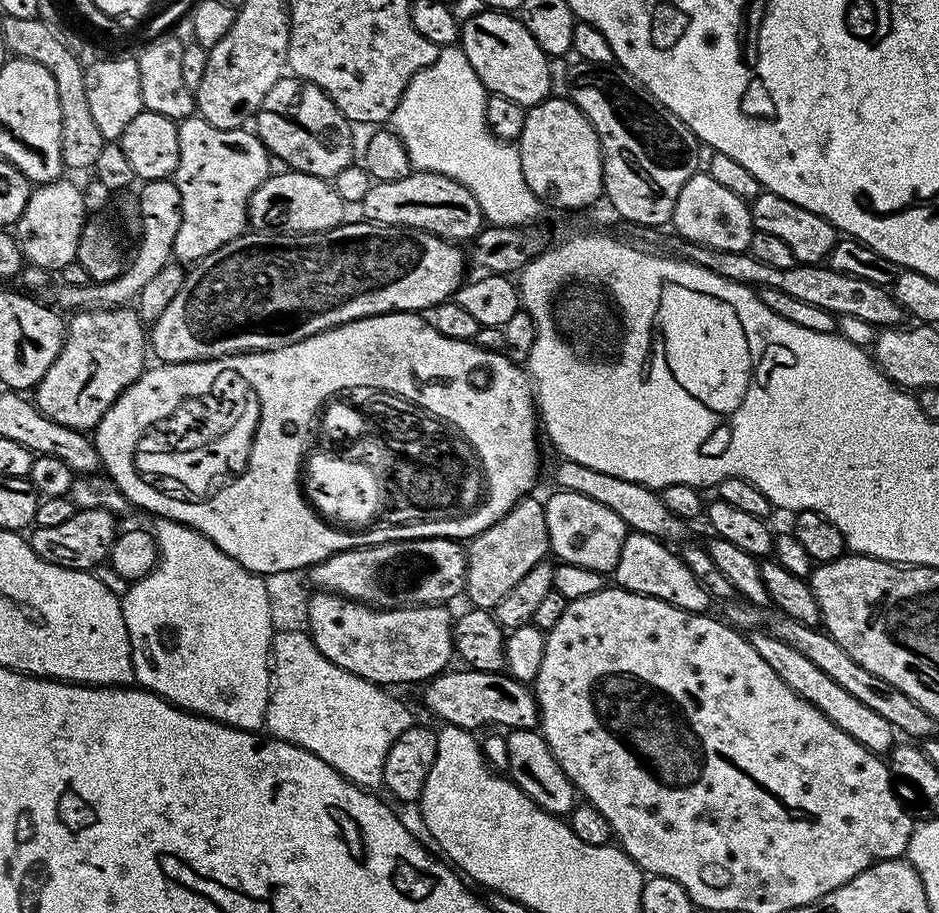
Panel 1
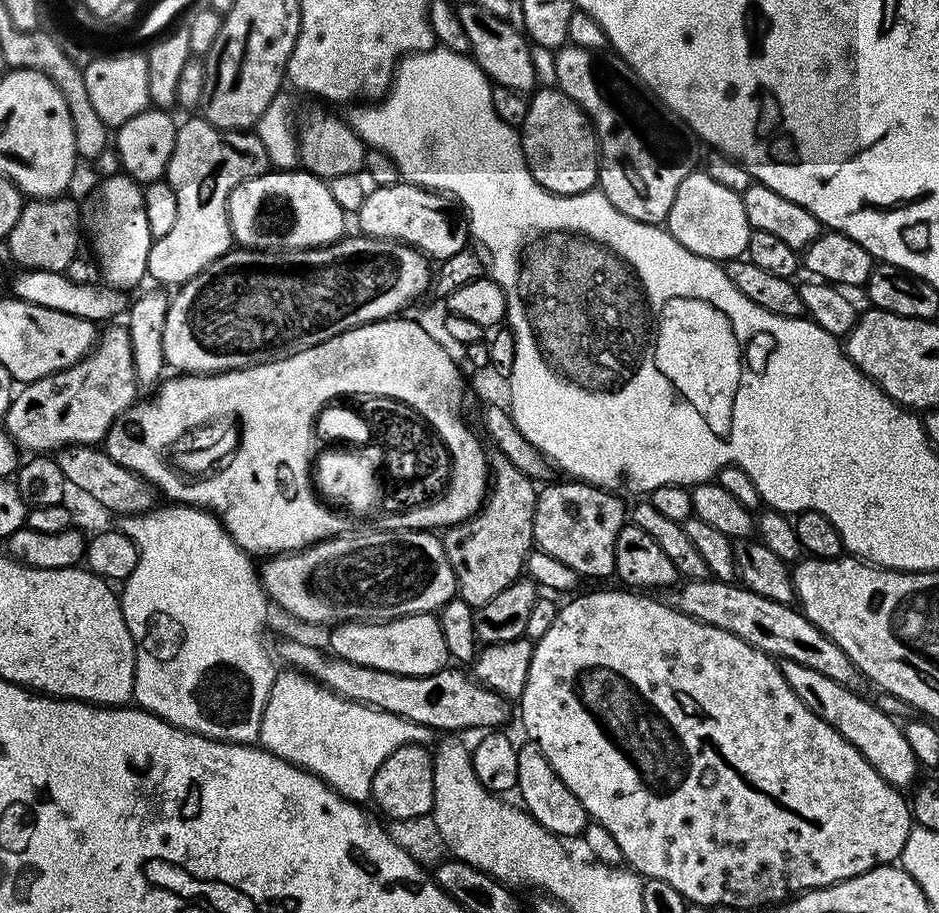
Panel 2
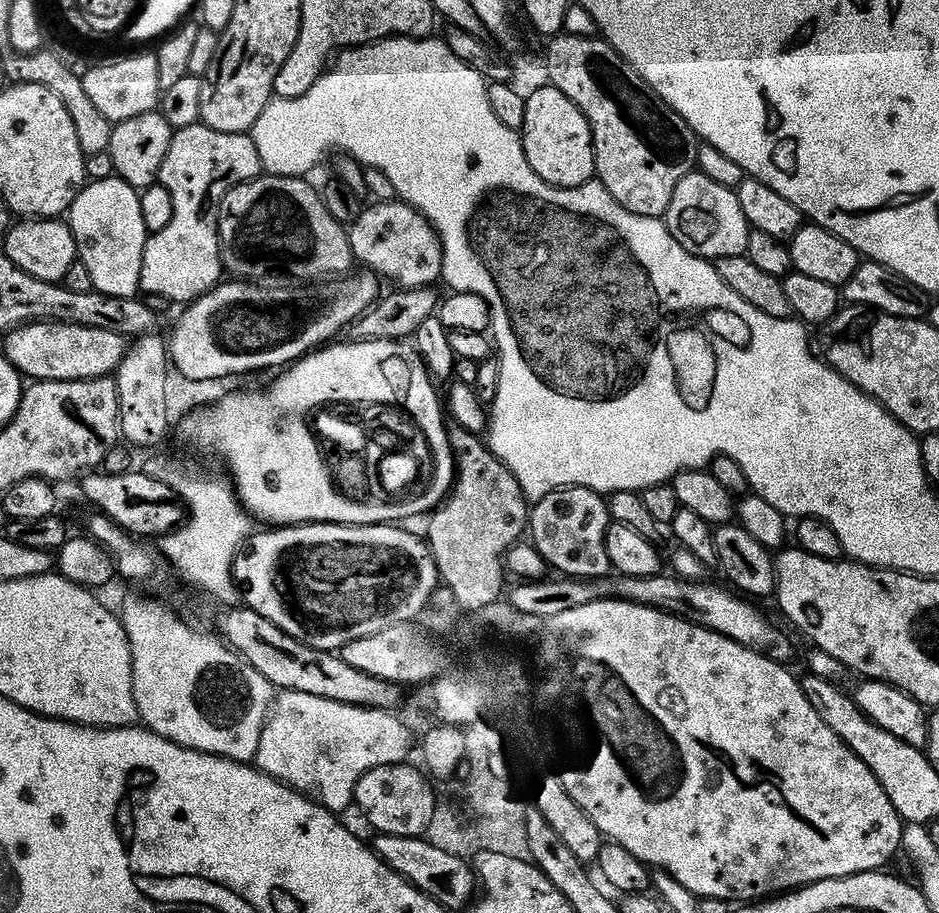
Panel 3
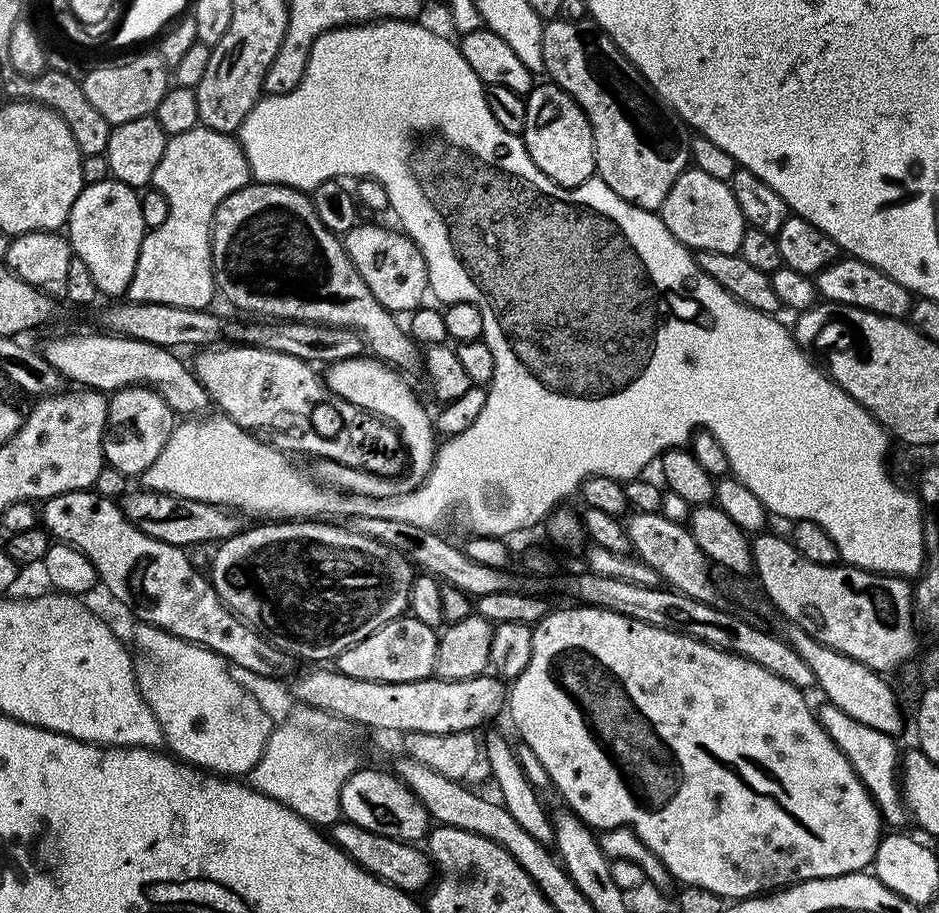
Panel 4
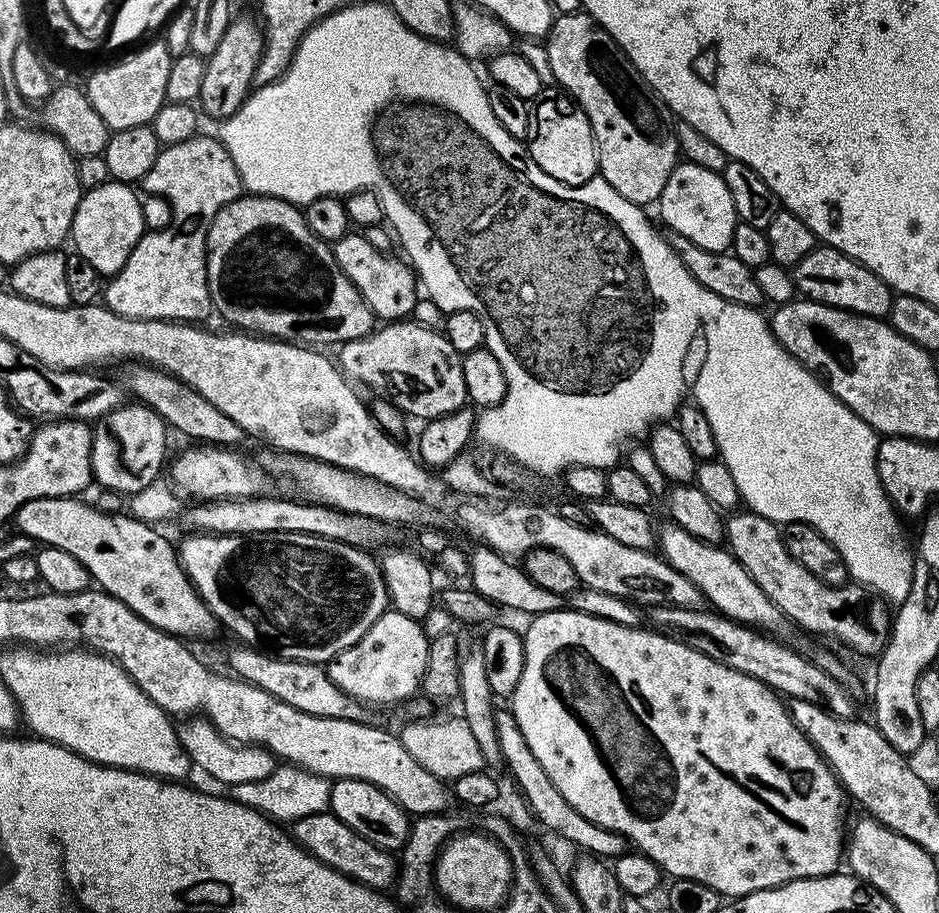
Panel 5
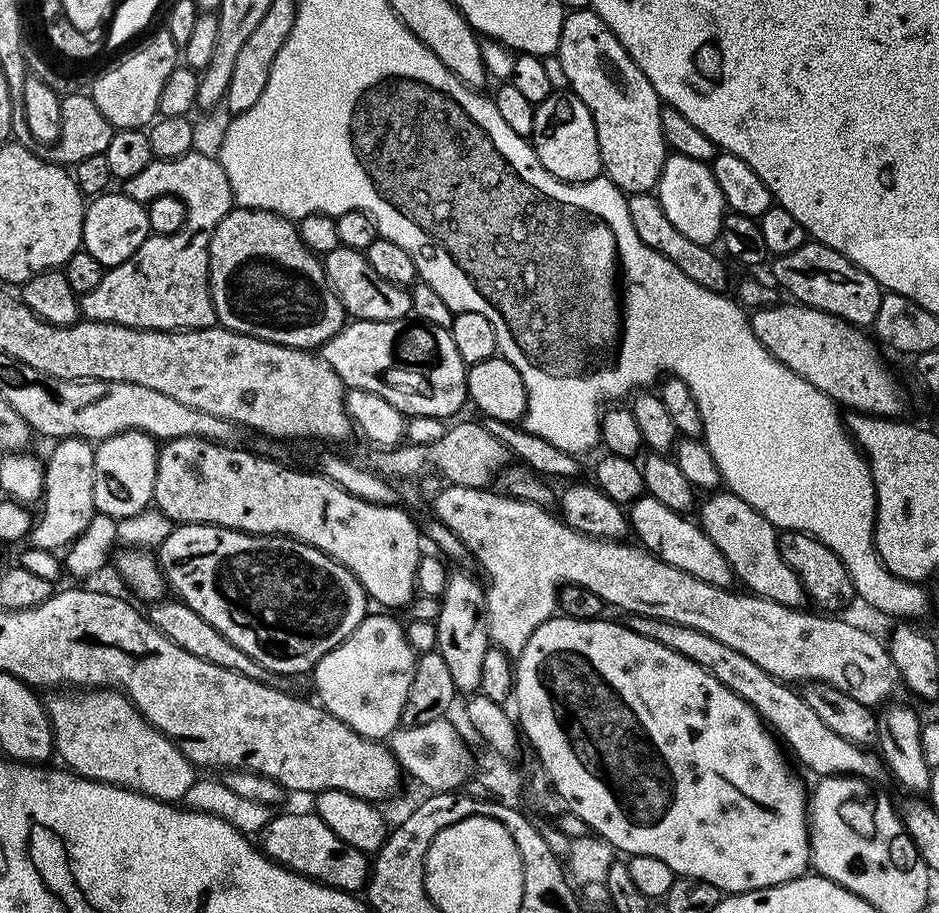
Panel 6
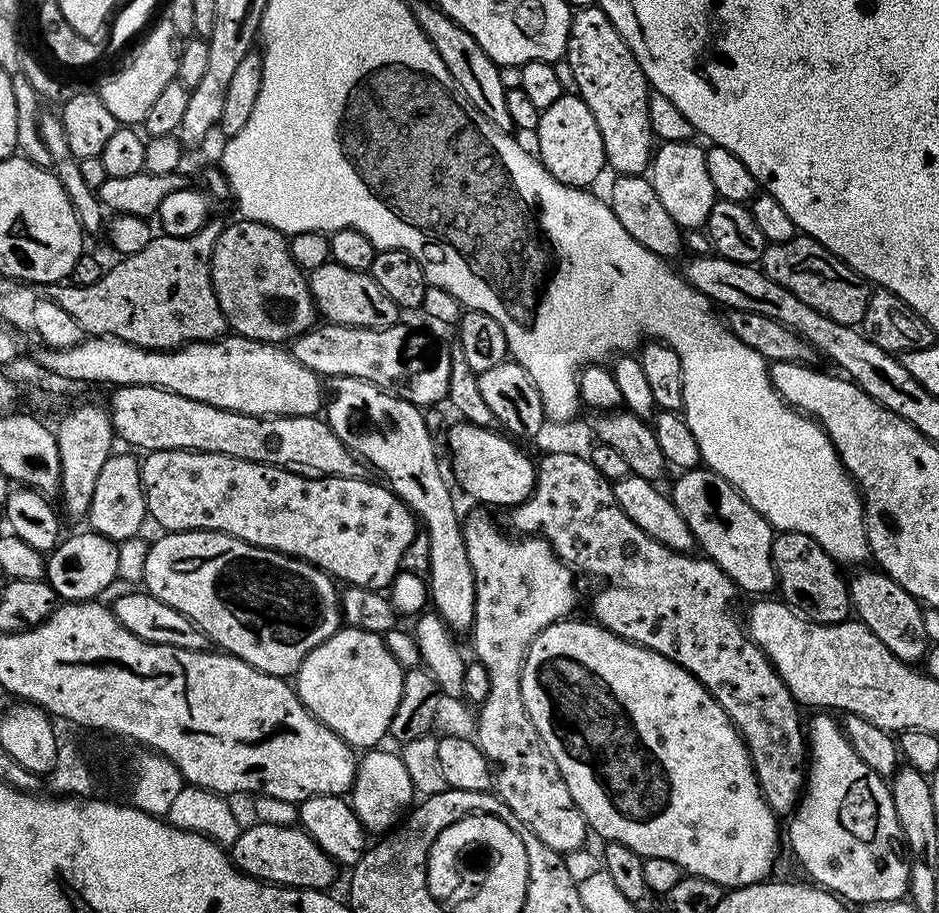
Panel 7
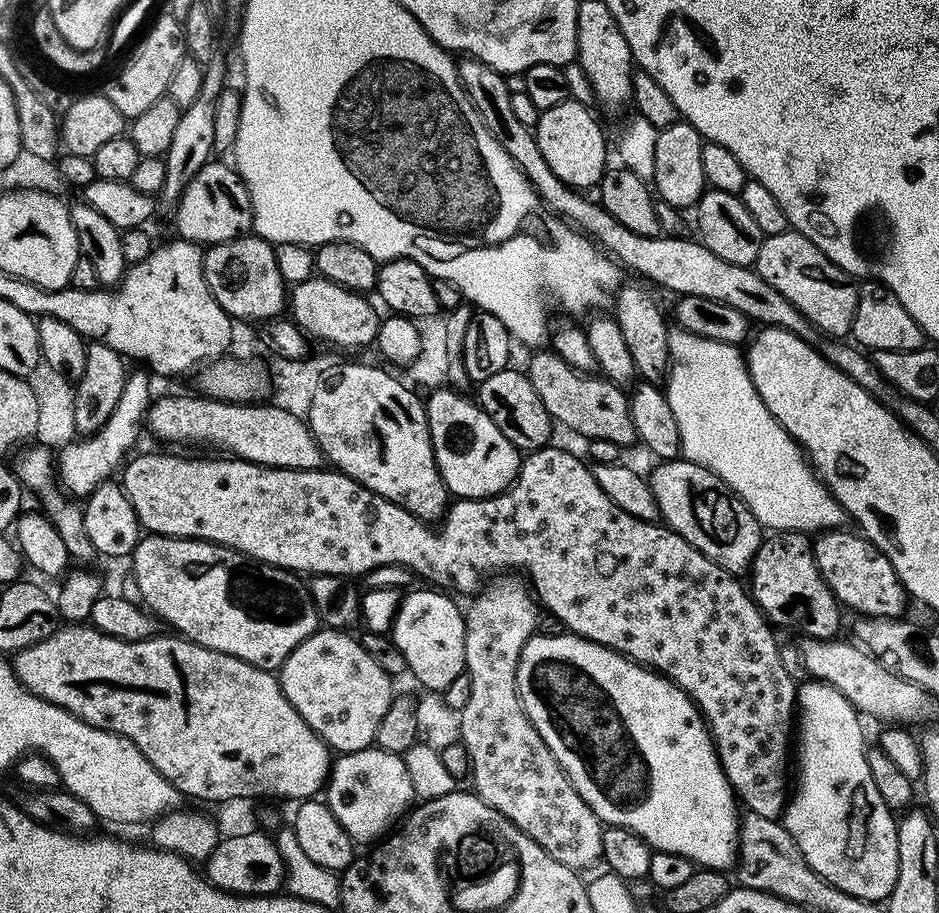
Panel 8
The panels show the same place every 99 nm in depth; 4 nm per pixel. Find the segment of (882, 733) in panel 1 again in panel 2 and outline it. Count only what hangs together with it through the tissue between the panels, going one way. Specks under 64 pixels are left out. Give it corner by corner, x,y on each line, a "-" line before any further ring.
780,660
779,665
790,690
794,690
794,694
798,694
798,698
802,698
802,702
806,702
806,706
810,706
810,710
814,710
814,714
822,718
822,722
838,730
838,734
842,734
846,742
855,746
862,758
866,758
866,762
870,762
870,766
878,770
886,783
901,790
911,789
917,783
918,765
914,750
910,750
910,742
906,742
904,737
903,727
899,723
896,725
878,705
863,700
859,691
834,682
834,678
826,678
826,674
818,674
818,670
802,666
802,662

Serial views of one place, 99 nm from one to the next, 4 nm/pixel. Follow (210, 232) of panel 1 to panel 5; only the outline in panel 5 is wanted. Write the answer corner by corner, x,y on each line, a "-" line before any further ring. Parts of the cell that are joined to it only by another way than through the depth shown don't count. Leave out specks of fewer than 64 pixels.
215,135
191,136
186,142
161,147
154,166
140,181
147,195
164,196
172,207
172,221
157,232
145,231
134,246
120,272
107,281
102,293
103,303
114,314
139,320
175,320
177,322
204,322
213,311
208,293
208,227
214,222
218,210
242,195
240,175
226,150

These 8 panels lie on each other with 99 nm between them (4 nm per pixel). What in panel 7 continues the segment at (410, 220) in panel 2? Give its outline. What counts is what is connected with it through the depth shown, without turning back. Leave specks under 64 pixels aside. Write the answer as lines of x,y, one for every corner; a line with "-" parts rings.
329,262
318,266
308,276
308,289
312,291
317,313
329,324
341,324
347,328
389,328
402,316
402,309
390,302
382,286
378,286
368,272

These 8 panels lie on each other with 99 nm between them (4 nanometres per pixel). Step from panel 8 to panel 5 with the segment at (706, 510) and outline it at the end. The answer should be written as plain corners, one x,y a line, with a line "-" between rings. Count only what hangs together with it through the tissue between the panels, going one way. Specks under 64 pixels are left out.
751,510
737,511
727,517
726,544
738,562
742,562
746,574
758,582
762,594
783,610
797,629
833,636
864,656
875,657
884,649
882,636
876,633
874,625
868,624
868,612
864,609
865,589
855,582
835,588
814,578
814,574
786,550
781,529
772,521

